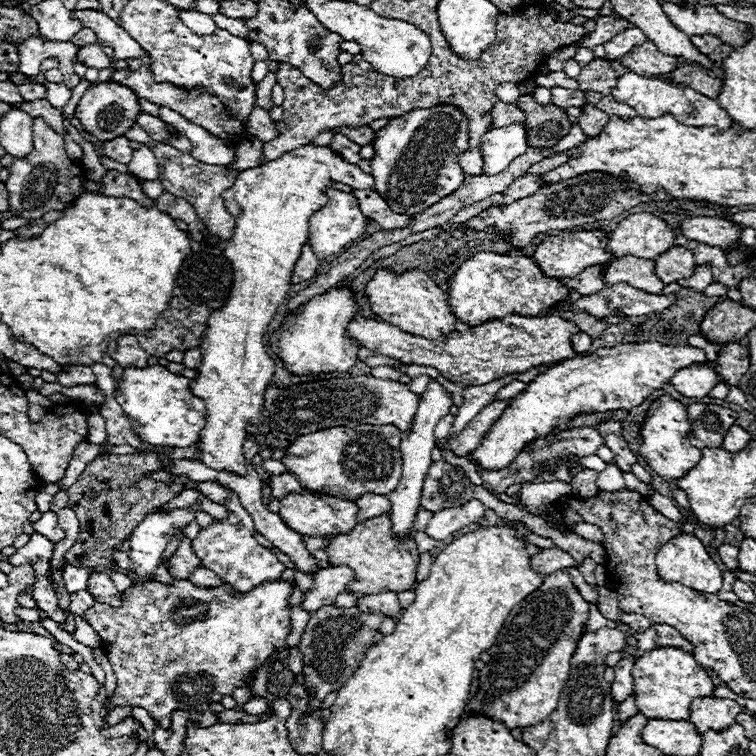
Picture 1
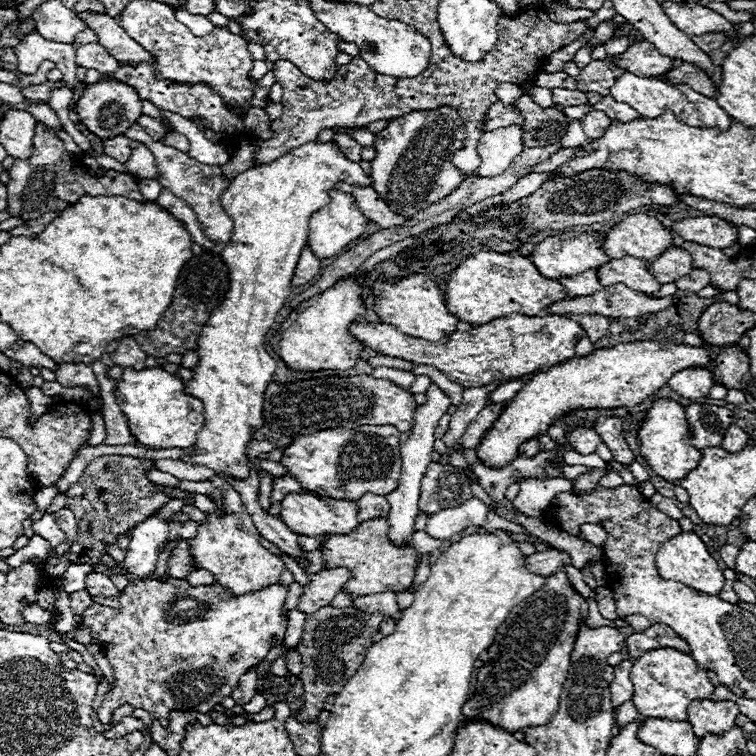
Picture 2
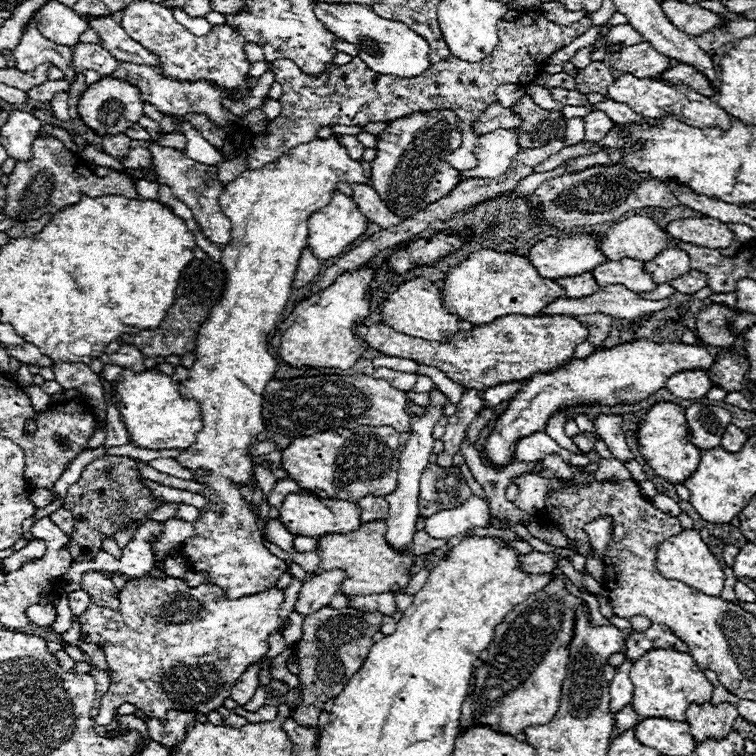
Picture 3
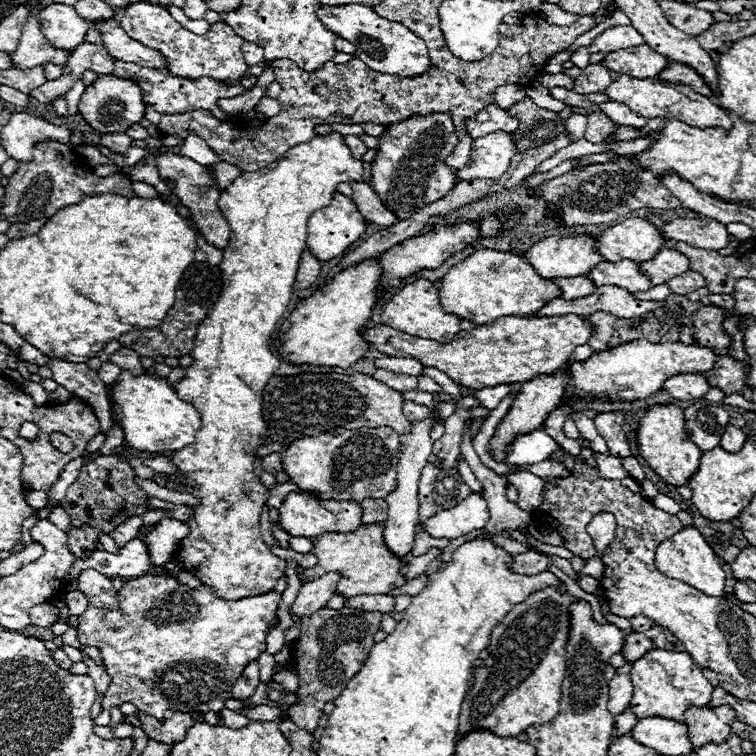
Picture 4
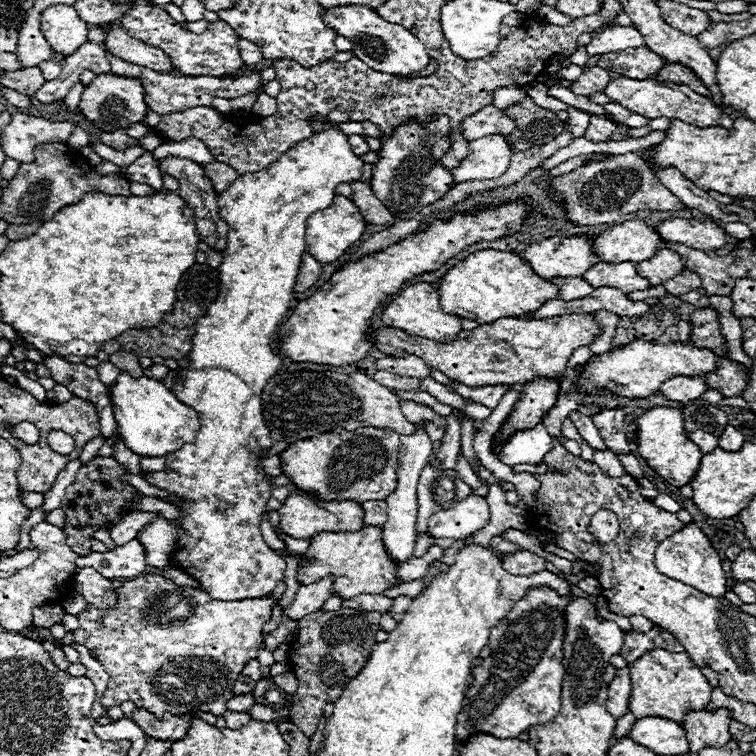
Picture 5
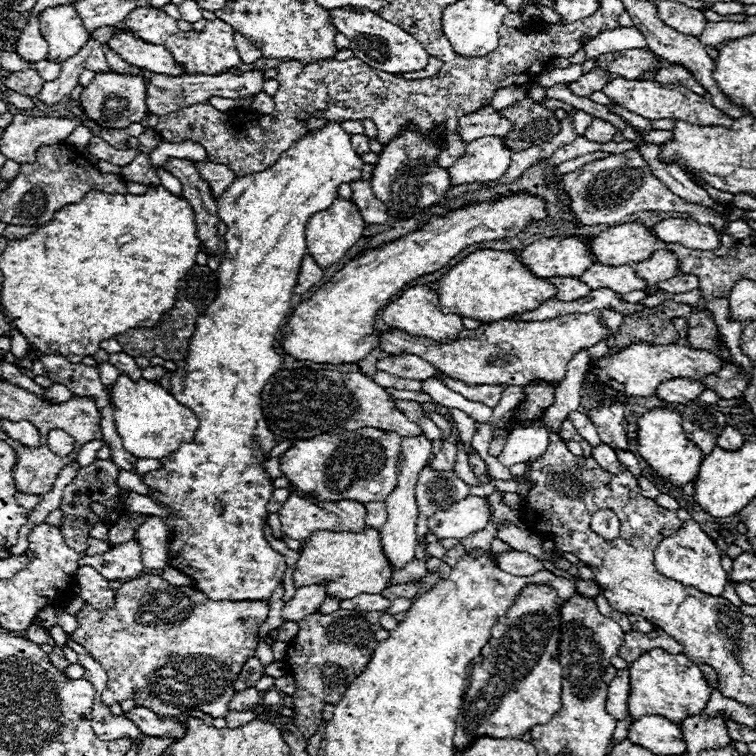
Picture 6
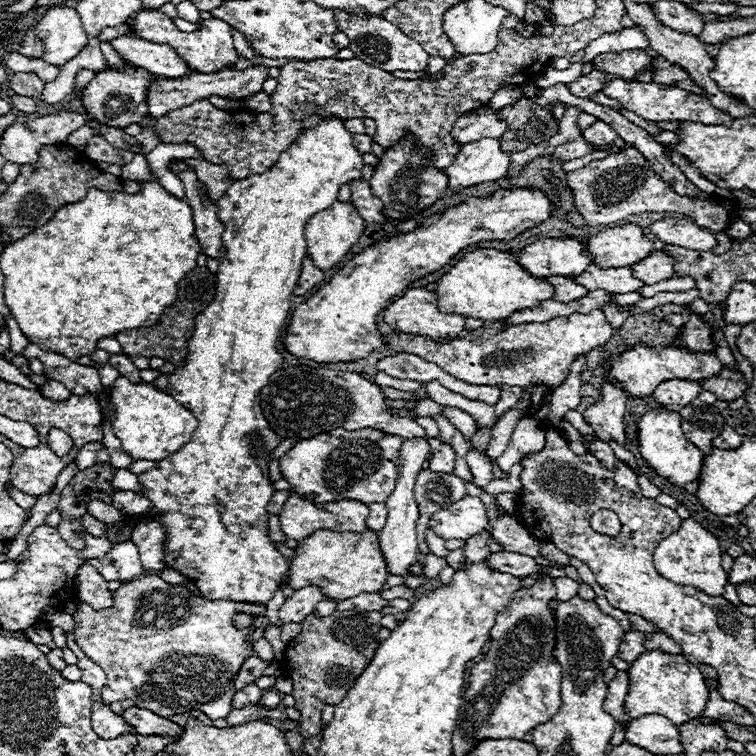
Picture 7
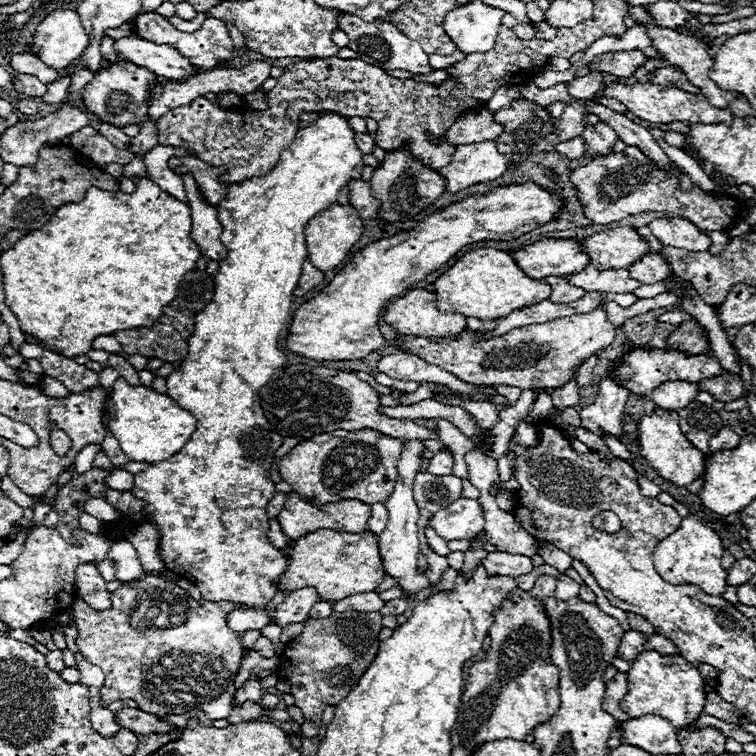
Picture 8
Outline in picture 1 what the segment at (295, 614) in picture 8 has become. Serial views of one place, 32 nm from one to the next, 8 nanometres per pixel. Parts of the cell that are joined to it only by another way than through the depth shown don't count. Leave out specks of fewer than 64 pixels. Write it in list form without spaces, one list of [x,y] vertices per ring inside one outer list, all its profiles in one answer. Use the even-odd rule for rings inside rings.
[[[346,566],[322,568],[318,574],[312,576],[314,586],[304,594],[300,606],[308,612],[316,612],[322,606],[330,606],[334,598],[346,590],[352,578],[354,578],[354,572]]]

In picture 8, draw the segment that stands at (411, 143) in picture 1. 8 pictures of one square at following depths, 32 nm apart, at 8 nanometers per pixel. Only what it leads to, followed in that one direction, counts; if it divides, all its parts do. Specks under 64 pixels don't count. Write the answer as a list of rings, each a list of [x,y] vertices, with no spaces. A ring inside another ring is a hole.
[[[396,150],[396,152],[388,152],[386,160],[374,170],[374,176],[370,178],[370,186],[374,198],[382,202],[378,216],[384,222],[404,222],[416,216],[426,206],[430,206],[436,198],[440,198],[444,194],[446,182],[436,170],[430,170],[420,162],[416,162],[408,150]]]

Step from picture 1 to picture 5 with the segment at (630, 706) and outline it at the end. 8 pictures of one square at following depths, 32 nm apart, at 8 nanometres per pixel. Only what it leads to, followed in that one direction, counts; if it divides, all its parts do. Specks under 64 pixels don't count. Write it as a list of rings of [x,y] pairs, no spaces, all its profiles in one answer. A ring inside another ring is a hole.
[[[628,712],[626,716],[622,716],[622,718],[618,718],[616,720],[616,730],[614,730],[614,738],[616,740],[620,740],[622,736],[626,736],[628,732],[630,732],[630,728],[632,728],[632,724],[636,722],[636,718]]]

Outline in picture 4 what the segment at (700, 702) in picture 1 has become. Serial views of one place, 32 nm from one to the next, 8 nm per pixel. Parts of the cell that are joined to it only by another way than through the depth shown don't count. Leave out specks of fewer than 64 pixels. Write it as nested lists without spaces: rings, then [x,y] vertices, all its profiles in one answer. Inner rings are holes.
[[[728,706],[708,708],[702,710],[692,708],[684,714],[684,724],[688,728],[688,738],[692,742],[694,752],[708,742],[722,744],[730,738],[730,722],[736,720],[736,712]]]

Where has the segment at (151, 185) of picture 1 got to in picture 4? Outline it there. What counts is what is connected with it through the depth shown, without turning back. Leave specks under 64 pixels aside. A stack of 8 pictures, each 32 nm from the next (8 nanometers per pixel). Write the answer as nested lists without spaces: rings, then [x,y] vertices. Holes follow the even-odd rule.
[[[132,182],[132,190],[140,198],[154,198],[158,194],[156,188],[150,186],[150,184],[146,184],[146,182]]]

